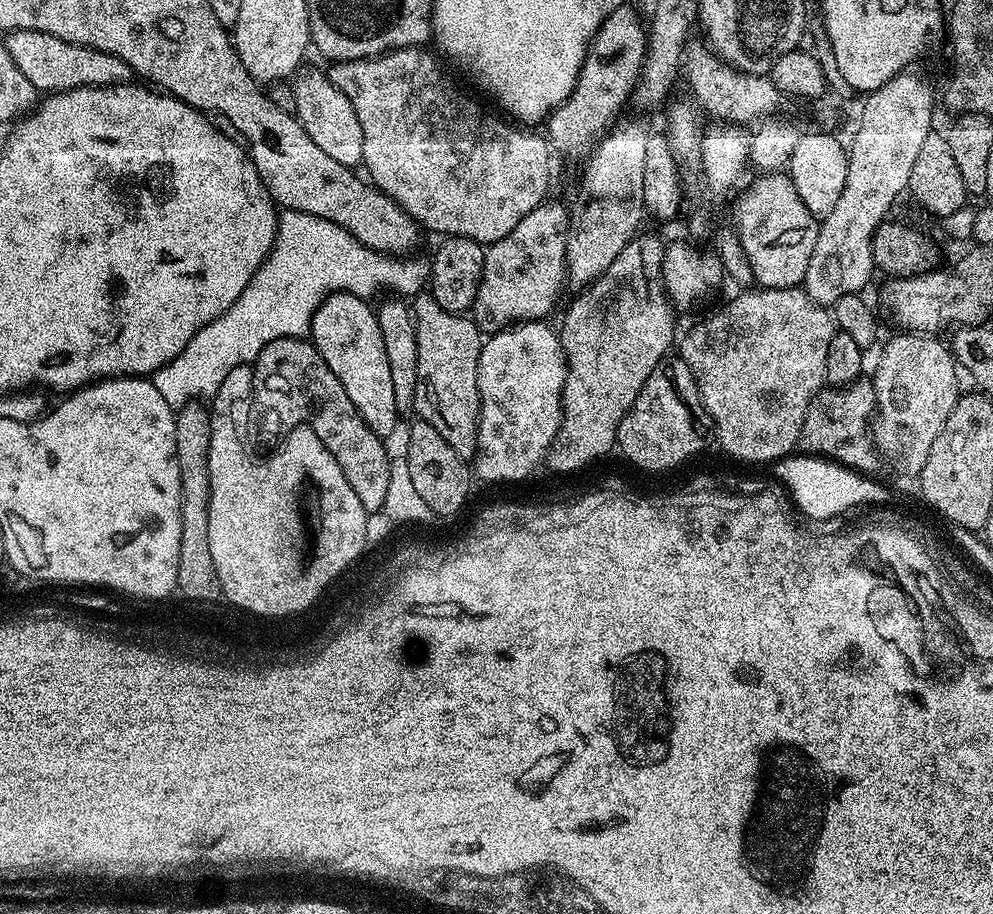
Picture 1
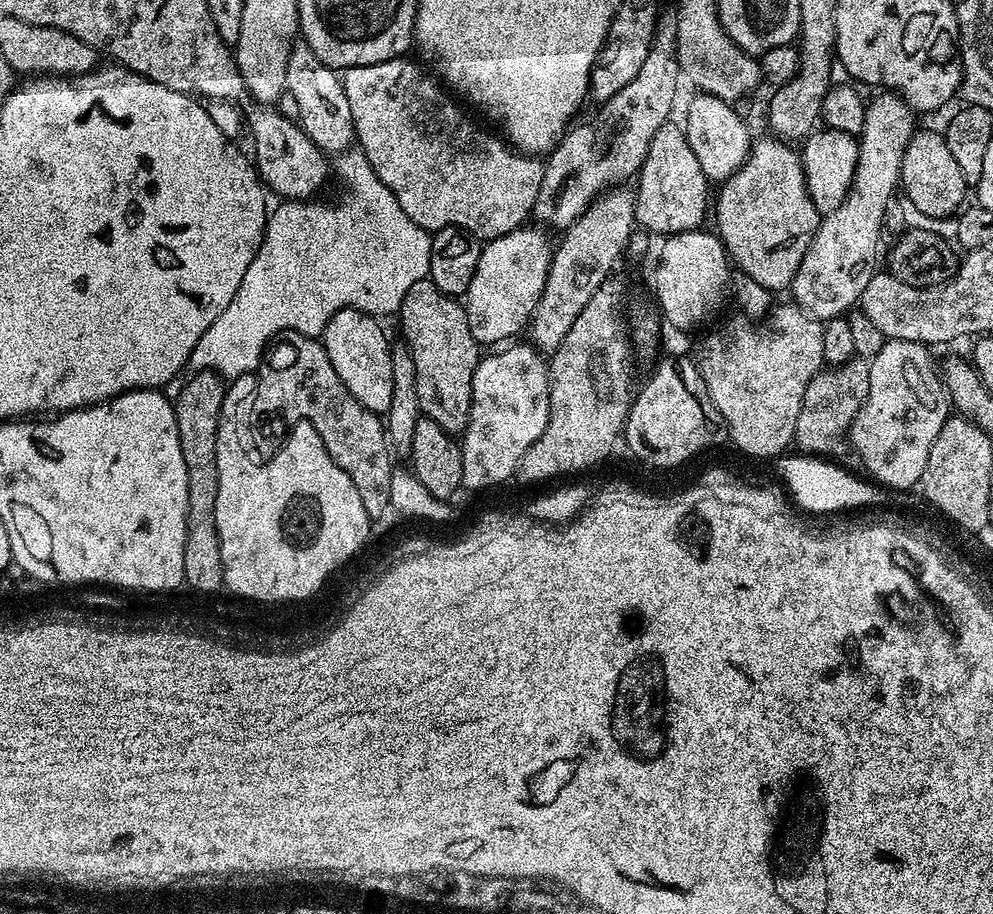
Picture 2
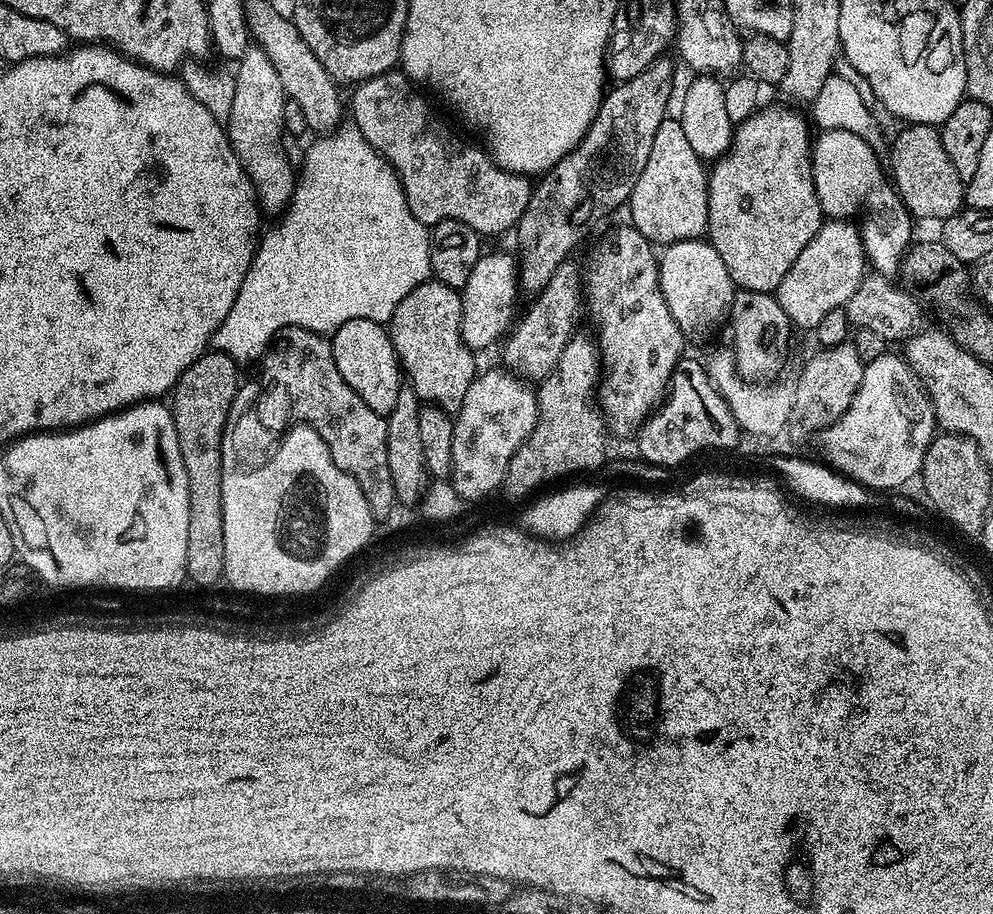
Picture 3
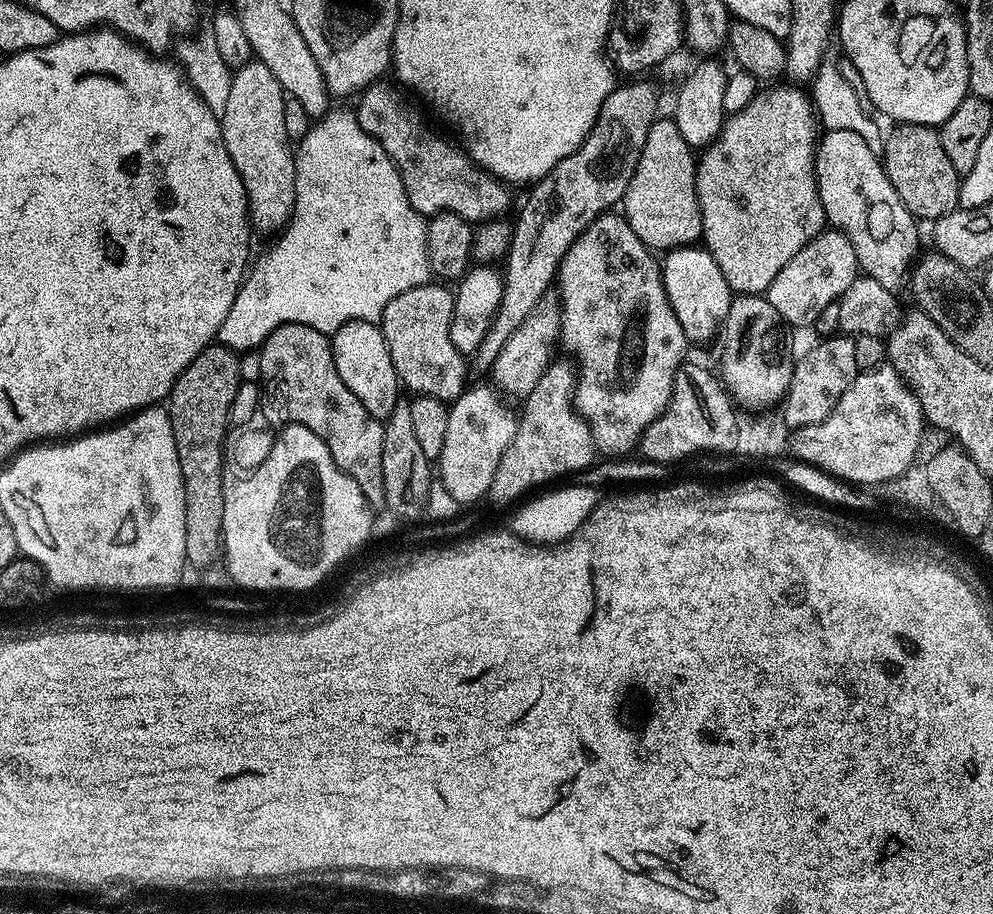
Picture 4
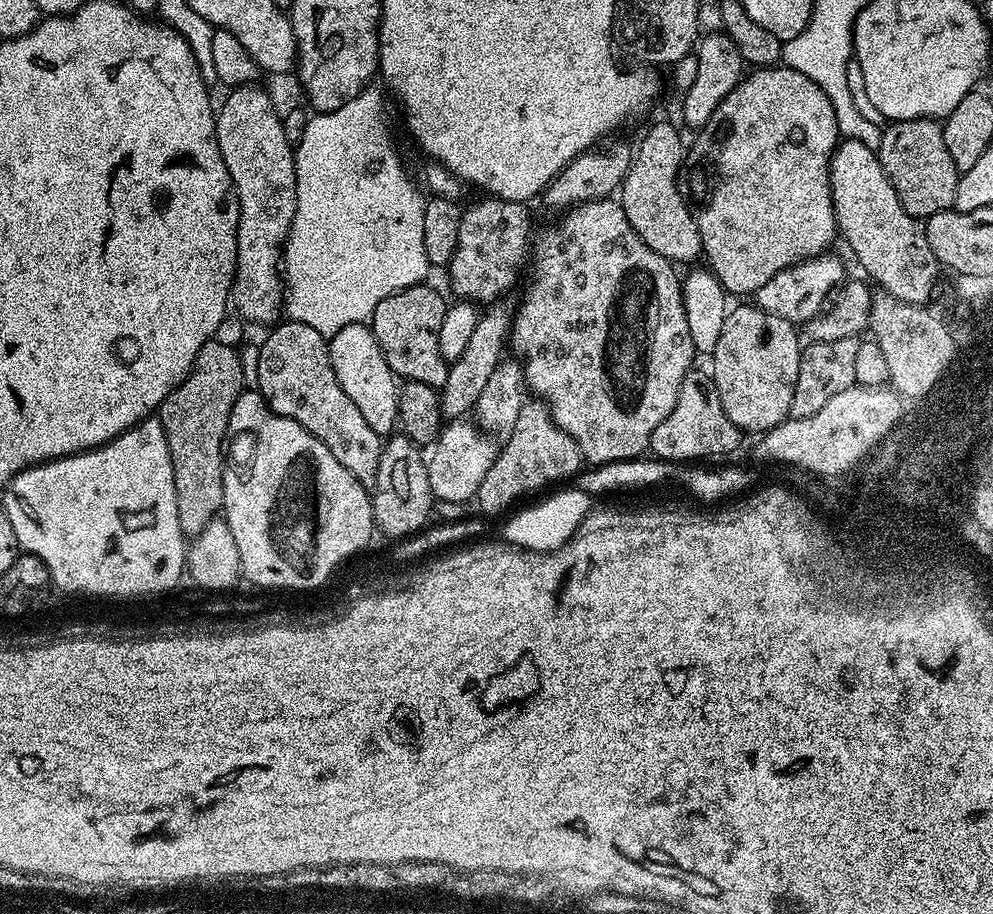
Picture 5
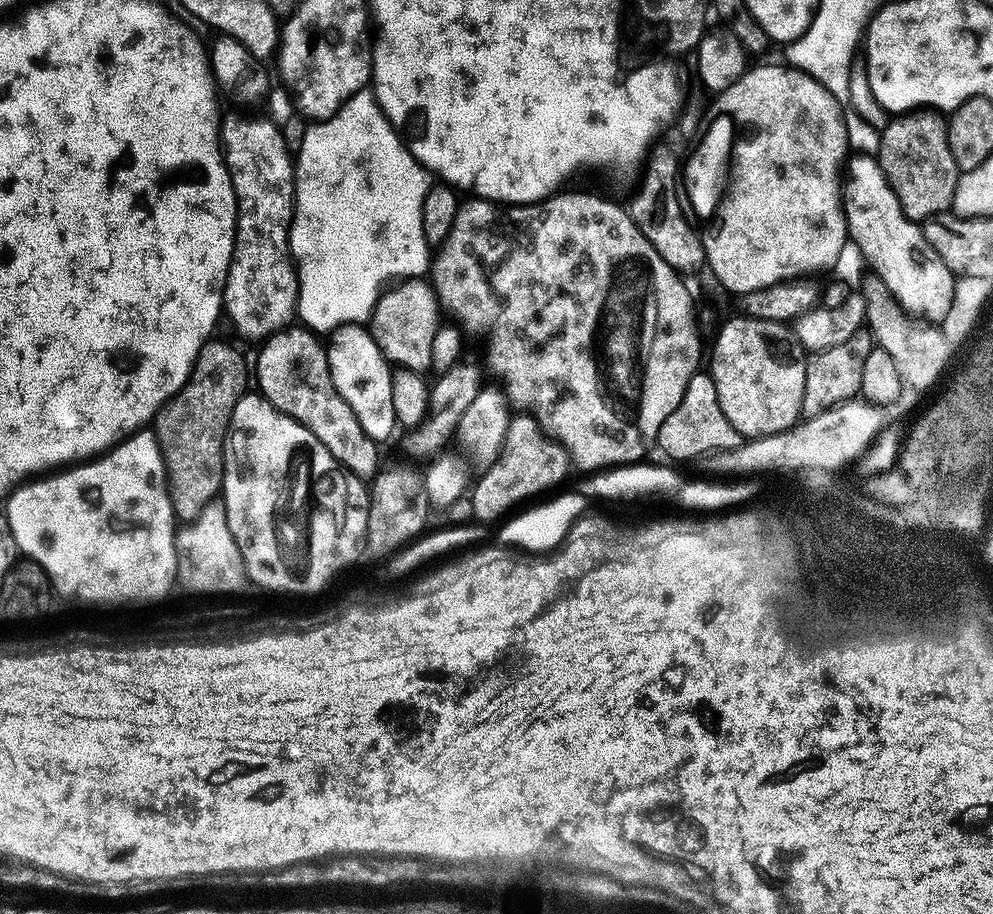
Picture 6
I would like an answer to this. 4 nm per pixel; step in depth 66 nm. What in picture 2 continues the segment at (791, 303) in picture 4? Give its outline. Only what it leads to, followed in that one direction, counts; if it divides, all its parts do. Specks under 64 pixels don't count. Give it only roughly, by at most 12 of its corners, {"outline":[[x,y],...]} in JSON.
{"outline":[[864,110],[856,177],[790,285],[821,322],[857,307],[917,117]]}

